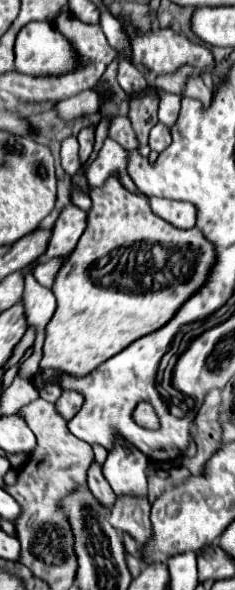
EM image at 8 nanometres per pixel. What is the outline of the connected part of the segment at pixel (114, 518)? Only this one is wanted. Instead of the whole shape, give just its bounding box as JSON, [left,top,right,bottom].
[111,496,151,544]

